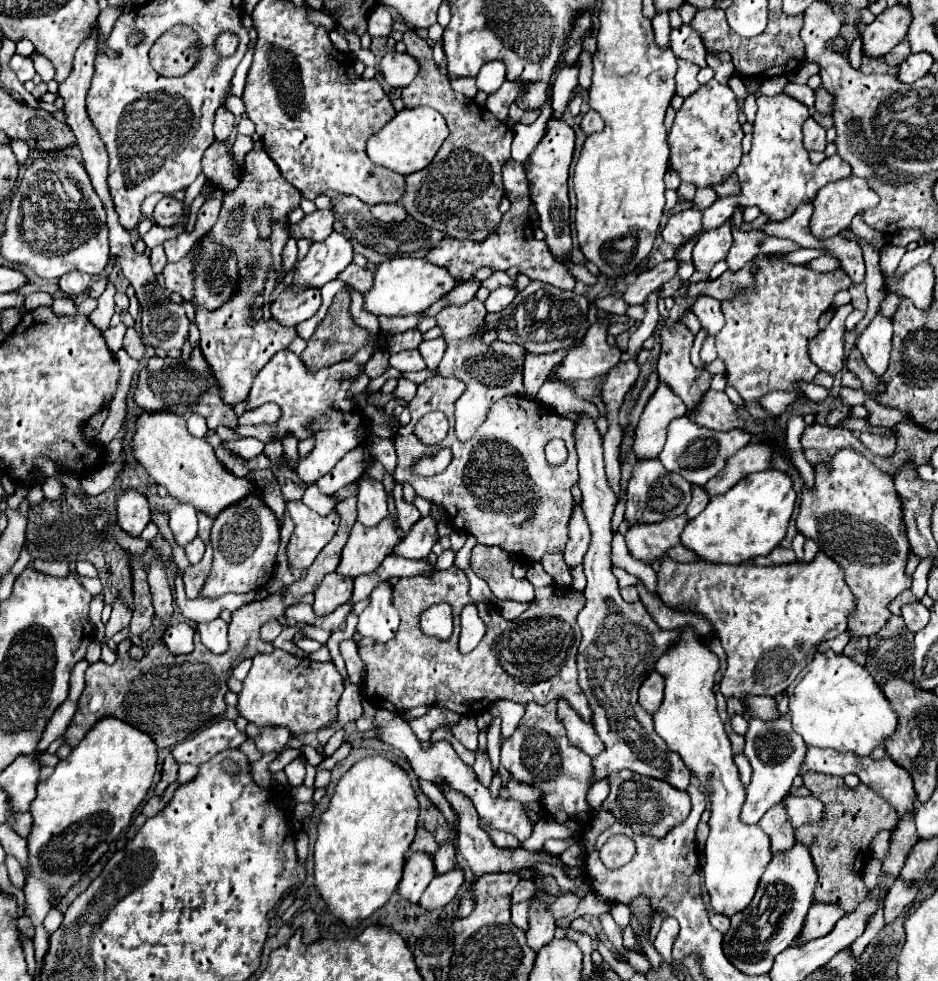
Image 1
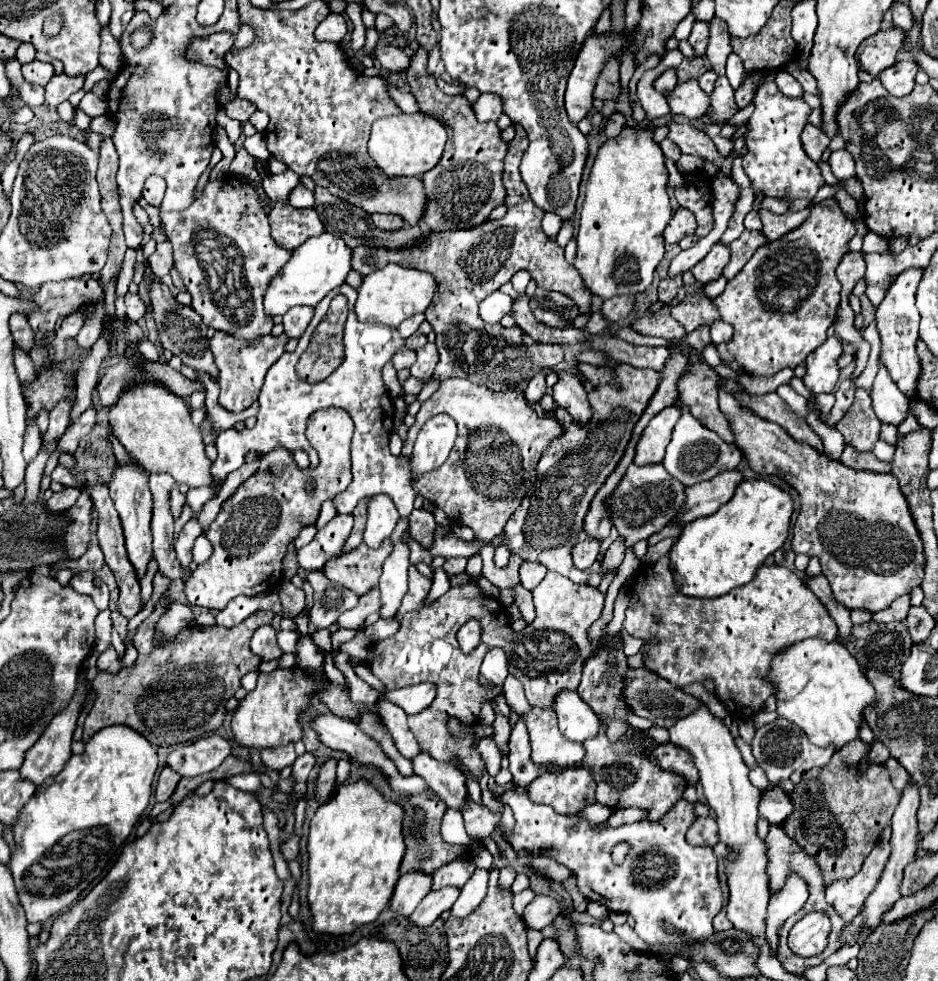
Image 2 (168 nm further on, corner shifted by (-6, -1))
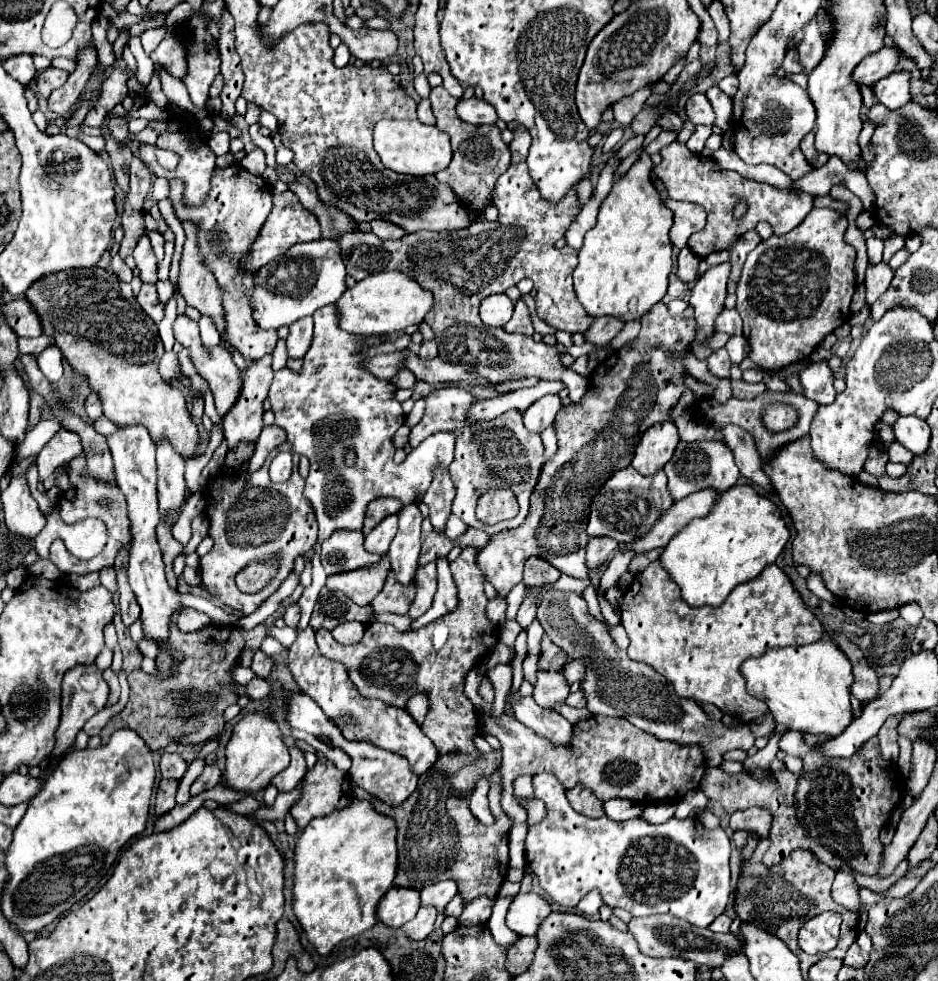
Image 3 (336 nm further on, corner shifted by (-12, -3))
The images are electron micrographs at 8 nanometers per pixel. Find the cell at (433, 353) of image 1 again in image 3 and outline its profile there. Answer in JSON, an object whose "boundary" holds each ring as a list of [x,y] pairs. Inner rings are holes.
{"boundary":[[[427,341],[421,345],[421,351],[419,351],[419,359],[421,361],[431,361],[437,357],[437,343],[435,341]]]}

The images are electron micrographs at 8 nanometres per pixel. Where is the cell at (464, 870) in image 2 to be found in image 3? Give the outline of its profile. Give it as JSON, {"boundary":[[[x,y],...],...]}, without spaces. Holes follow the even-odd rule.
{"boundary":[[[453,879],[433,883],[421,891],[421,905],[439,907],[439,913],[443,913],[445,905],[453,899],[455,893],[457,893],[457,883]]]}

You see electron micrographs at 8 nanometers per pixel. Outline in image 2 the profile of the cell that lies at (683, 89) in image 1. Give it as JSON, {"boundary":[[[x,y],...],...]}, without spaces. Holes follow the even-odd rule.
{"boundary":[[[697,79],[677,85],[667,101],[673,115],[683,115],[687,119],[697,119],[709,109],[709,97],[703,93]]]}

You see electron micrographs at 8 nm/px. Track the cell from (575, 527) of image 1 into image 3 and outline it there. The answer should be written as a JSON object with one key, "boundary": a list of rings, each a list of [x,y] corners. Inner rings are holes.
{"boundary":[[[597,585],[597,601],[599,601],[599,607],[601,607],[601,613],[603,613],[603,617],[605,617],[605,621],[609,623],[609,625],[619,625],[619,611],[615,609],[615,607],[611,607],[609,605],[609,601],[601,595],[601,591],[599,591],[599,585]]]}

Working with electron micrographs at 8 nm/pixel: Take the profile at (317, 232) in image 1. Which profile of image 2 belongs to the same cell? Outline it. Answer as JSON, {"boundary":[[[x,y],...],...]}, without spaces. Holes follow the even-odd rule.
{"boundary":[[[281,201],[273,203],[273,209],[269,211],[269,223],[273,241],[287,249],[293,249],[305,243],[309,237],[325,231],[315,209],[297,209]]]}

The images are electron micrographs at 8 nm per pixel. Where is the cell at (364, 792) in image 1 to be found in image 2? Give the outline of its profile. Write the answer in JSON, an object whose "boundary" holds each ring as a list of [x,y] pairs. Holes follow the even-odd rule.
{"boundary":[[[363,779],[341,785],[335,791],[333,799],[317,809],[315,817],[311,819],[309,837],[307,837],[307,857],[309,857],[307,859],[307,881],[309,881],[307,903],[309,903],[311,917],[313,917],[311,927],[315,933],[349,935],[359,925],[373,923],[387,905],[395,913],[409,917],[419,905],[419,901],[431,891],[431,875],[405,873],[399,877],[399,865],[405,853],[401,823],[403,823],[403,809],[397,803],[383,799],[383,793],[377,791],[369,781],[363,781]]]}

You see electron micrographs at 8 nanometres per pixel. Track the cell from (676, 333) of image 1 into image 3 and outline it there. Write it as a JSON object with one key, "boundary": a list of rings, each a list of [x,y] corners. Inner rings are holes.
{"boundary":[[[727,425],[725,429],[721,429],[721,433],[725,437],[725,445],[735,455],[735,463],[737,463],[741,475],[751,479],[753,483],[761,485],[763,489],[771,491],[769,479],[767,479],[767,475],[763,473],[763,467],[761,467],[759,451],[757,451],[751,435],[747,435],[747,431],[743,431],[741,427],[735,427],[735,425]]]}

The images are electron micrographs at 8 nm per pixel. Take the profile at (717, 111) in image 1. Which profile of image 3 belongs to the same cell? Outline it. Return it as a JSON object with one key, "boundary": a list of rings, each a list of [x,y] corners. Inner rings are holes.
{"boundary":[[[729,75],[729,77],[725,77],[725,79],[721,79],[721,81],[719,81],[719,87],[721,87],[721,91],[723,91],[723,93],[727,93],[729,97],[733,97],[733,95],[735,95],[735,91],[737,91],[737,85],[739,85],[739,81],[737,81],[737,75]]]}

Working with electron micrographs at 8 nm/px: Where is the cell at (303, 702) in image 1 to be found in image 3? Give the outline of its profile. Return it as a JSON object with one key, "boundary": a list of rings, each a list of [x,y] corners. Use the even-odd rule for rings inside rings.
{"boundary":[[[253,711],[245,715],[231,733],[227,743],[227,767],[223,773],[223,783],[245,793],[255,793],[271,783],[271,777],[283,771],[289,763],[289,749],[283,743],[279,723],[273,719],[271,711]]]}

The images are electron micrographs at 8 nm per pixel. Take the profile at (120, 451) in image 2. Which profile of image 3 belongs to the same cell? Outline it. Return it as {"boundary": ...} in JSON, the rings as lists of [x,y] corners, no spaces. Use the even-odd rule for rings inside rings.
{"boundary":[[[101,417],[101,419],[97,419],[95,423],[93,423],[93,427],[95,427],[95,431],[97,433],[101,433],[101,435],[105,435],[105,437],[109,437],[109,435],[113,435],[117,429],[115,429],[115,425],[107,419],[107,417]]]}

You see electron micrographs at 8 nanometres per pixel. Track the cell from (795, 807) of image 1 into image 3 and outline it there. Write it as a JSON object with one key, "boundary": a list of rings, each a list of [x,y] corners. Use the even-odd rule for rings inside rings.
{"boundary":[[[753,807],[753,809],[745,809],[745,811],[737,811],[731,815],[731,829],[733,831],[753,831],[761,837],[769,837],[769,829],[771,829],[771,813],[767,813],[767,809],[763,807]]]}

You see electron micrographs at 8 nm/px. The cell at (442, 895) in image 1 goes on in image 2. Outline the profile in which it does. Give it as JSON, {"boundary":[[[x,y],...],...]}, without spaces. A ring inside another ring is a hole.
{"boundary":[[[445,887],[439,891],[431,891],[423,897],[419,907],[409,915],[409,921],[413,921],[415,925],[421,925],[421,927],[429,927],[443,911],[451,909],[451,905],[455,903],[457,897],[459,897],[457,887]]]}

